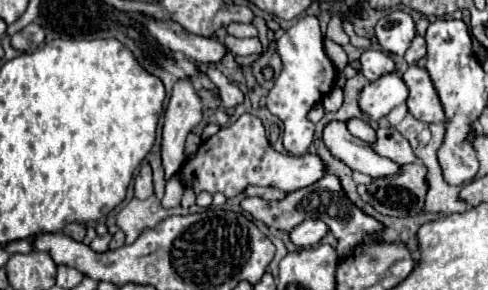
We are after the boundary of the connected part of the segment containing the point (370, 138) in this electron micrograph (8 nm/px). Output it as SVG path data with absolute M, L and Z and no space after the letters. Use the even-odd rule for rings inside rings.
M350 117L348 121L346 121L346 127L348 127L348 131L354 135L354 137L358 137L358 139L362 139L362 141L366 141L366 143L374 143L374 129L366 123L366 121L362 121L362 119L358 119L358 117Z

